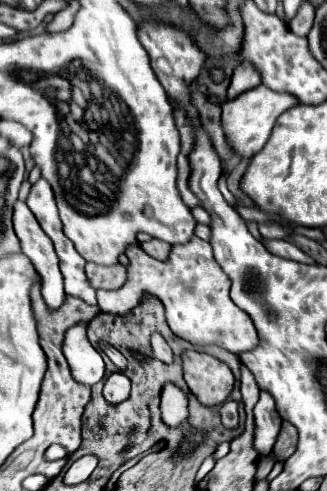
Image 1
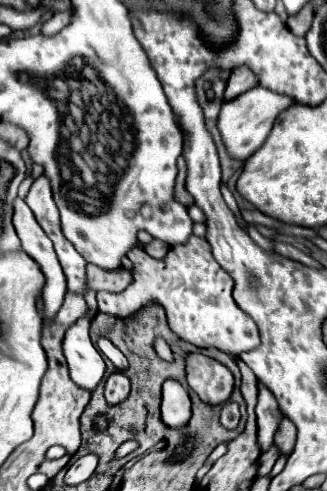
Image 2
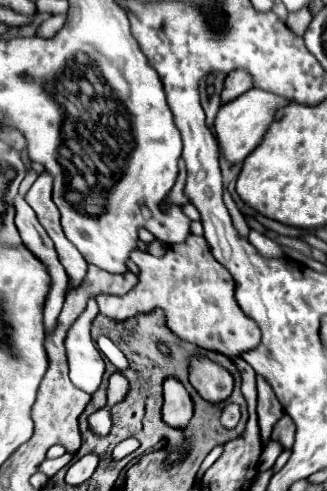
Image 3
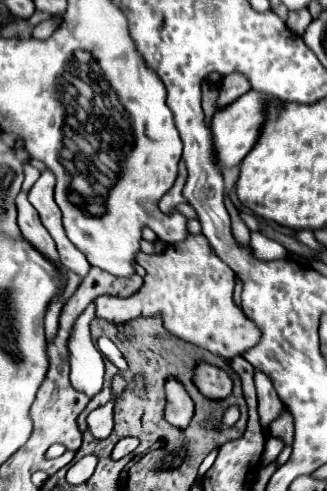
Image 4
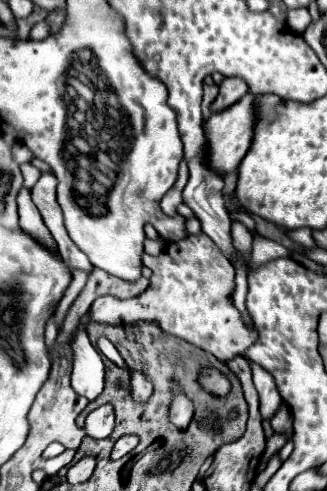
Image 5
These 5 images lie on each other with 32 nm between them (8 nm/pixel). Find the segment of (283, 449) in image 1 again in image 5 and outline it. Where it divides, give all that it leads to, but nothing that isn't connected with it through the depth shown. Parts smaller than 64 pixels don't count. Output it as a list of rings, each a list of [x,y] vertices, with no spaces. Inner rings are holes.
[[[282,404],[282,408],[270,420],[270,426],[272,426],[274,434],[286,434],[288,440],[292,438],[292,414],[290,414],[290,410],[288,410],[286,404]]]

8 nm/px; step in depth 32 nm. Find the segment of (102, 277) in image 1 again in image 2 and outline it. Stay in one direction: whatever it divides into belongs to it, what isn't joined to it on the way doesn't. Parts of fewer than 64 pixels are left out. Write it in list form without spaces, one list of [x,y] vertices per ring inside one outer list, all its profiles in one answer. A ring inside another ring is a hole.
[[[88,264],[86,266],[86,278],[88,274],[88,286],[92,290],[108,290],[108,292],[120,292],[124,290],[132,278],[130,274],[126,272],[126,268],[120,268],[120,270],[104,270],[104,268],[98,268],[94,264]]]

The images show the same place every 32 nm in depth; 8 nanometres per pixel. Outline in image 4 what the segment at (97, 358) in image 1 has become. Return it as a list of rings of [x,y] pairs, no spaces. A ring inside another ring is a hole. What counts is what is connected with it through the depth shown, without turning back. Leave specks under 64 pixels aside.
[[[90,302],[90,306],[80,314],[68,338],[70,382],[76,390],[88,394],[90,398],[96,396],[96,392],[100,392],[104,380],[104,358],[90,340],[92,320],[94,320],[94,302]]]

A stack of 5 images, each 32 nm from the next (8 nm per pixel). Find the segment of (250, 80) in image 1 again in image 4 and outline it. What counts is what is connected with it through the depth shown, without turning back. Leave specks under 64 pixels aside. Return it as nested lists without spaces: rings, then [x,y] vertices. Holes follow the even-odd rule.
[[[232,72],[232,76],[226,76],[222,80],[222,88],[220,88],[220,98],[218,98],[218,108],[224,108],[228,104],[232,104],[236,98],[240,98],[242,94],[246,94],[252,86],[248,84],[246,76],[240,76],[236,72]]]

